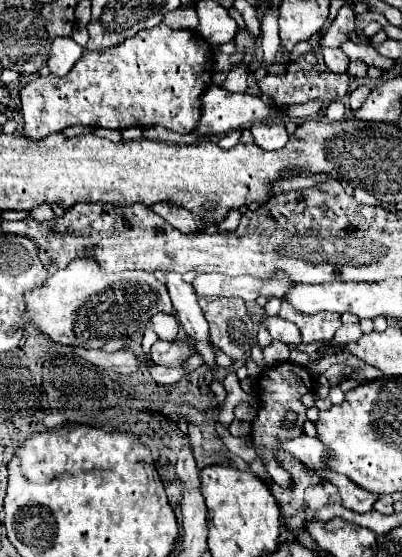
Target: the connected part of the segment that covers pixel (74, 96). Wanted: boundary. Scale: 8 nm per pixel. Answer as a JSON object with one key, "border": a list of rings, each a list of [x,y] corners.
{"border":[[[157,25],[153,29],[141,29],[135,37],[125,39],[123,43],[111,47],[111,49],[103,49],[103,51],[87,51],[81,55],[81,59],[73,65],[71,73],[67,73],[65,77],[55,77],[55,75],[47,75],[47,77],[39,77],[31,83],[27,83],[25,87],[21,87],[19,91],[19,99],[21,99],[21,113],[23,113],[23,129],[21,135],[29,137],[31,141],[41,141],[51,133],[59,133],[61,129],[69,127],[69,125],[87,125],[87,127],[107,127],[107,129],[127,129],[127,127],[151,127],[151,125],[163,125],[171,131],[177,131],[181,135],[191,133],[201,117],[201,95],[211,87],[211,75],[213,75],[213,49],[211,45],[199,37],[197,31],[191,29],[171,29],[167,25]]]}

